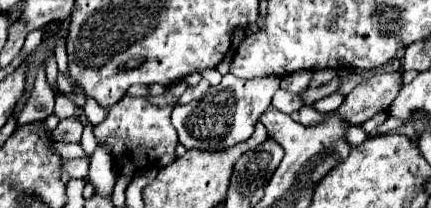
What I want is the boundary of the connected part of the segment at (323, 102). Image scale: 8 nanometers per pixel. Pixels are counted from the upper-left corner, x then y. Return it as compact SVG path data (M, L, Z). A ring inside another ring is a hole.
M335 92L335 94L331 94L331 96L327 96L327 98L321 98L321 100L317 100L313 106L315 106L315 110L319 110L319 112L333 112L333 110L337 110L339 106L341 106L341 102L343 102L345 96L341 94L341 92Z

